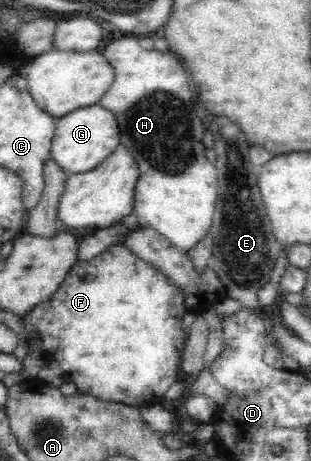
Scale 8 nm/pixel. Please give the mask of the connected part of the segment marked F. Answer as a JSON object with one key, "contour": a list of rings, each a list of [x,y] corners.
{"contour":[[[124,244],[111,245],[91,260],[77,261],[60,284],[60,288],[45,302],[37,304],[23,316],[25,330],[41,337],[43,362],[55,359],[64,378],[73,382],[79,392],[105,402],[141,406],[156,402],[177,380],[181,352],[188,336],[182,323],[186,313],[181,287]]]}

